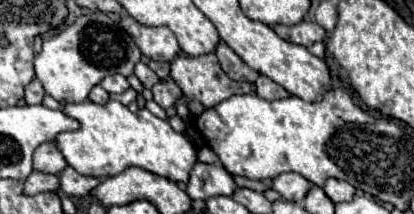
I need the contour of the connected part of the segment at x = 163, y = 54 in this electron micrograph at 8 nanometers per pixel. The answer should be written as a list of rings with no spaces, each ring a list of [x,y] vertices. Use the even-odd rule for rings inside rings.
[[[124,16],[120,26],[134,38],[134,42],[138,44],[142,54],[148,56],[150,60],[172,62],[176,58],[176,54],[180,52],[176,36],[164,26],[160,26],[160,28],[142,26],[132,16]]]

